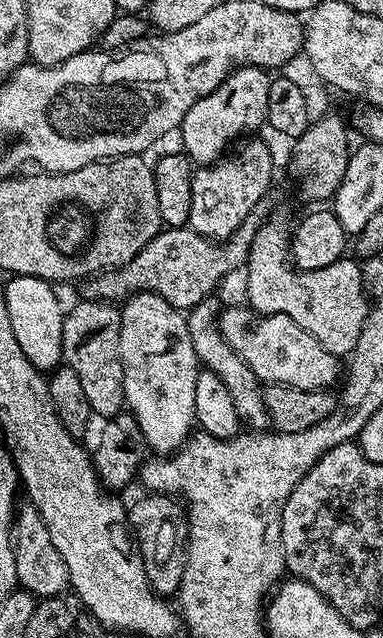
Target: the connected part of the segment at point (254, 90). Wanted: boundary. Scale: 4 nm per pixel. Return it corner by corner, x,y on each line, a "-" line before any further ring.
237,66
217,90
210,92
210,96
202,96
202,100
198,100
190,112
186,112
178,131
180,142
184,145
181,146
183,153
196,164
221,161
225,153
223,150
228,145
231,147
237,140
259,131
256,129
260,125
265,125
268,116
266,100
269,96
269,71
261,70
258,66

